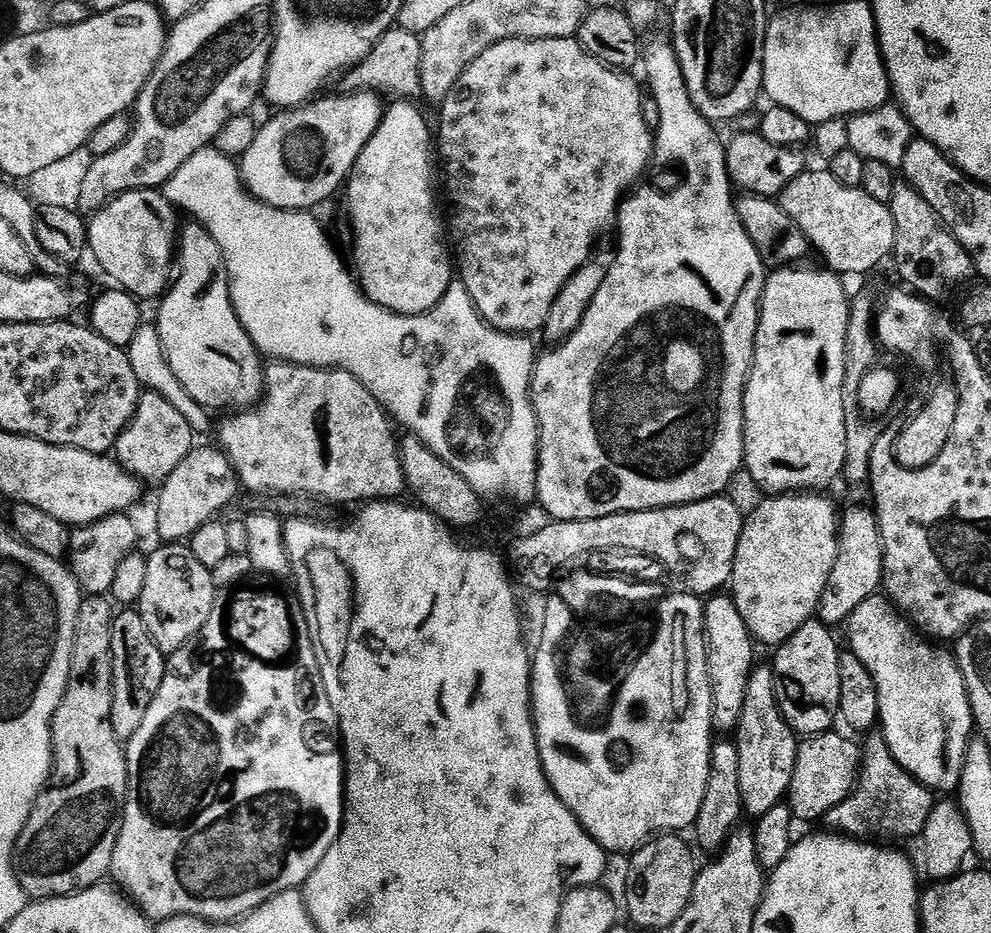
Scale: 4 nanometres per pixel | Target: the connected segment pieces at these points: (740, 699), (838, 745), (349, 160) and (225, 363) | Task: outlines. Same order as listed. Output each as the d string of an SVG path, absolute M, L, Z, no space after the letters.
M712 594L707 597L704 606L704 639L708 642L712 726L717 733L732 734L735 733L742 718L742 706L746 703L746 686L757 663L758 648L746 622L742 622L742 614L738 614L738 606L731 595Z
M836 730L821 732L819 736L809 736L797 743L794 776L790 778L786 797L788 809L797 821L823 821L827 812L834 810L851 795L858 779L860 753L857 745L855 748L846 737L839 736Z
M372 90L320 99L281 111L276 114L280 116L257 131L254 146L246 150L238 164L245 188L256 199L275 208L316 210L323 200L345 187L357 158L378 130L386 108Z
M192 227L196 228L188 229L185 234L183 231L182 245L178 250L179 255L181 252L183 256L181 260L180 257L178 260L180 277L177 278L173 288L171 285L167 289L166 295L163 297L165 300L160 304L160 318L157 318L155 325L160 331L162 346L165 348L170 369L174 370L174 376L178 378L178 382L182 384L186 394L207 410L215 410L214 408L248 410L260 404L265 395L265 365L262 363L262 357L257 352L250 334L246 334L246 330L232 305L226 262L218 242L214 242L207 227Z

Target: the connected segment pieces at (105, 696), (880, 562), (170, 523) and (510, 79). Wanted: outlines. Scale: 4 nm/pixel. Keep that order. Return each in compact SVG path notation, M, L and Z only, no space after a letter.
M85 595L80 602L80 613L78 614L78 622L76 623L76 641L74 642L74 654L70 662L70 678L68 679L68 688L64 691L62 702L58 706L58 710L52 719L53 737L60 738L64 736L64 740L74 747L80 748L80 764L84 767L84 773L77 778L73 784L68 784L65 788L52 788L40 793L36 804L32 807L30 818L26 822L26 826L22 830L20 837L16 839L16 850L14 853L14 867L16 869L16 877L20 880L20 885L24 891L24 895L37 900L53 900L59 896L72 896L76 892L85 892L88 888L97 887L101 883L103 876L107 877L112 870L112 859L114 858L114 846L120 837L120 821L124 818L124 803L128 800L128 757L126 748L122 741L114 734L114 726L112 725L112 707L114 706L114 654L112 653L112 627L116 621L116 612L114 604L108 596L90 596Z
M871 507L843 509L838 520L840 553L836 555L834 570L826 590L820 595L818 619L829 626L847 625L858 606L877 595L884 578L884 543L880 537L880 524Z
M193 447L190 455L159 485L160 505L156 508L156 532L164 542L184 542L198 526L217 519L220 511L236 496L238 477L228 456L219 447Z
M550 38L549 40L503 40L494 46L490 46L490 50L486 50L486 54L482 54L474 60L468 69L462 74L462 78L456 83L456 89L445 98L444 103L439 105L440 112L440 136L438 132L438 156L444 159L444 176L448 179L448 200L452 203L452 224L450 220L450 244L454 249L454 264L458 269L459 283L466 286L466 290L470 294L470 298L474 302L474 306L478 310L478 314L483 318L491 328L496 328L500 332L511 332L513 334L533 334L539 333L548 316L552 312L554 302L558 298L560 292L568 285L568 281L593 259L592 247L596 244L596 239L599 238L600 232L604 232L608 227L615 225L618 220L618 213L622 207L622 201L641 183L640 175L647 170L648 164L654 160L654 132L648 128L648 120L644 117L644 100L646 104L646 96L642 91L642 84L624 70L609 68L598 58L591 56L589 52L580 45L579 39L576 38Z

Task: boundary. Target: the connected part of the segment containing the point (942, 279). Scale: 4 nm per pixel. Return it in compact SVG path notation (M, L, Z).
M897 182L894 198L887 204L894 218L894 261L901 278L909 284L919 297L929 302L937 302L947 292L952 292L956 284L974 276L974 265L970 254L954 238L954 234L938 218L938 214L907 182Z

